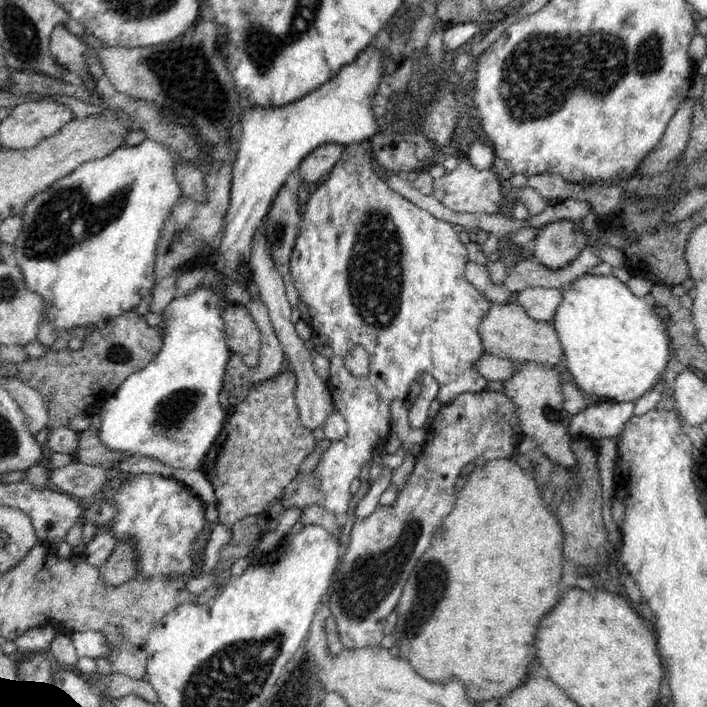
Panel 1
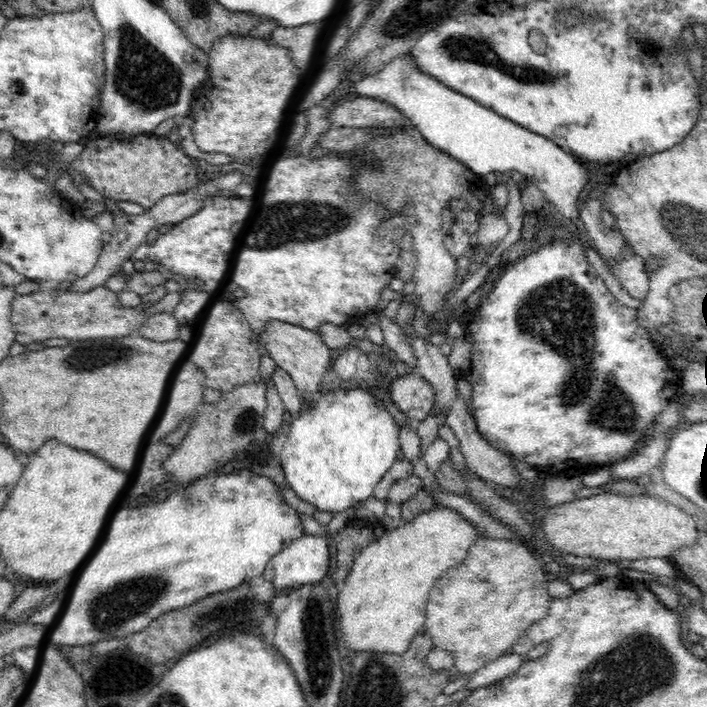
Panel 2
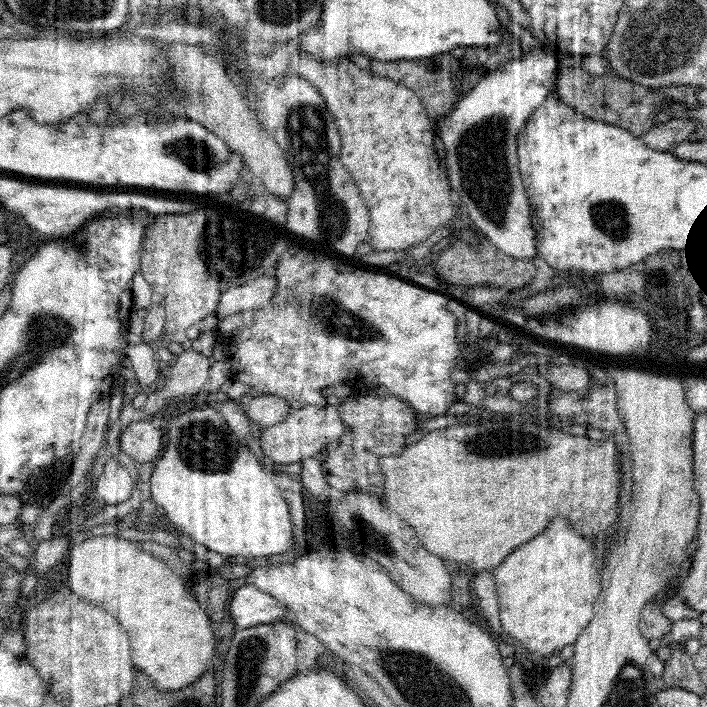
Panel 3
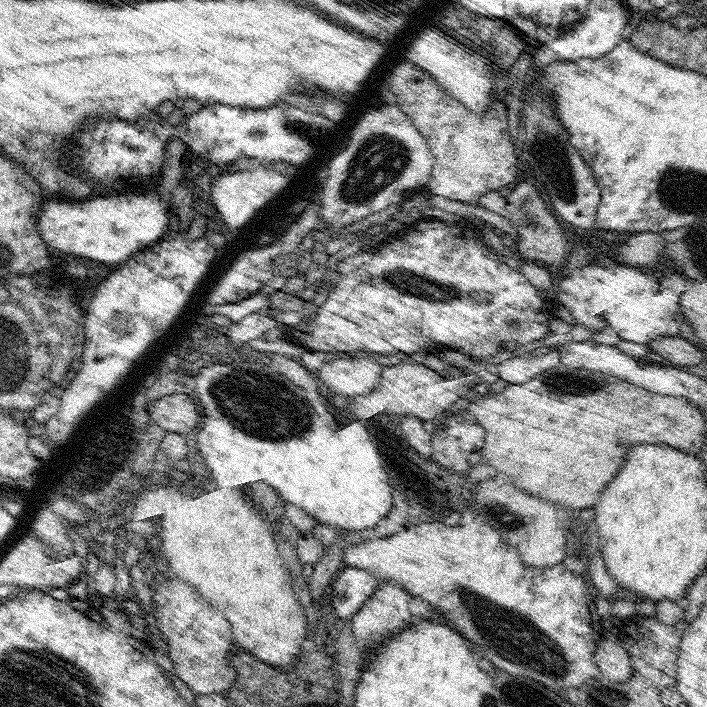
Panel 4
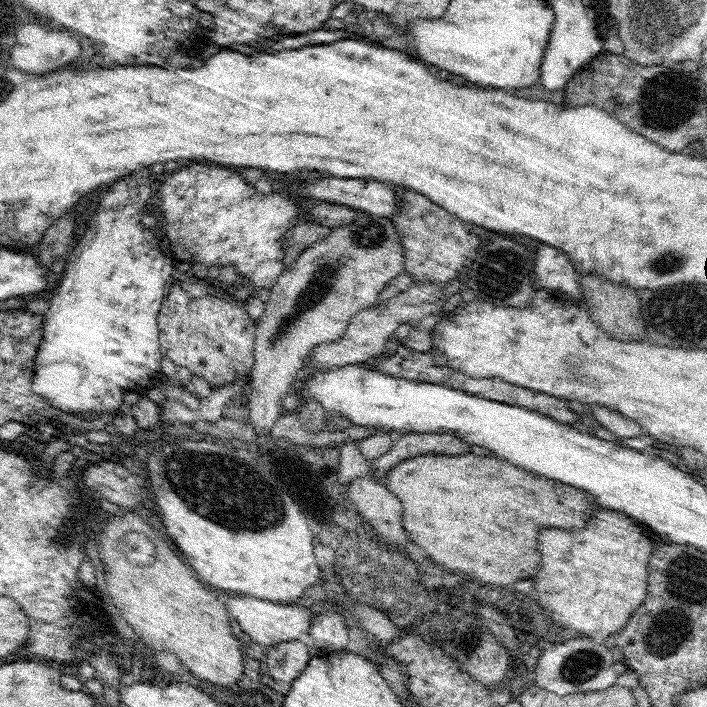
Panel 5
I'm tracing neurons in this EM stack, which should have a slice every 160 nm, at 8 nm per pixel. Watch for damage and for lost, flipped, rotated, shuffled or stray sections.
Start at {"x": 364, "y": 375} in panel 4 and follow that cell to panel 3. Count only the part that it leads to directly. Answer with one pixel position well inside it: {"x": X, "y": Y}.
{"x": 269, "y": 411}

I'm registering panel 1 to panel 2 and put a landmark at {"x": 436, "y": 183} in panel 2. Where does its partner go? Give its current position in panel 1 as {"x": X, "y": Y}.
{"x": 374, "y": 164}

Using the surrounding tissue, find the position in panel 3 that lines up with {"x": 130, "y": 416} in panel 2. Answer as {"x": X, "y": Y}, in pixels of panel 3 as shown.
{"x": 500, "y": 514}

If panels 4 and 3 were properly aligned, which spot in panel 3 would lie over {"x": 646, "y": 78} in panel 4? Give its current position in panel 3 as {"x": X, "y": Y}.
{"x": 574, "y": 120}

